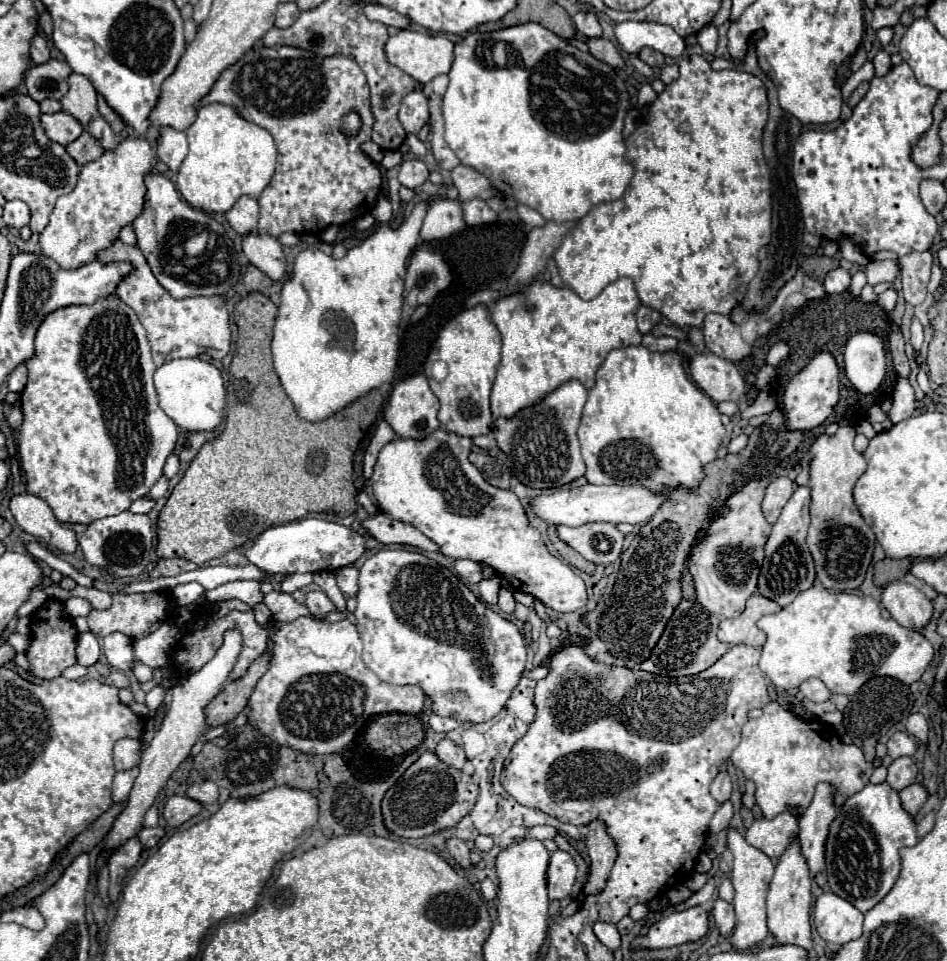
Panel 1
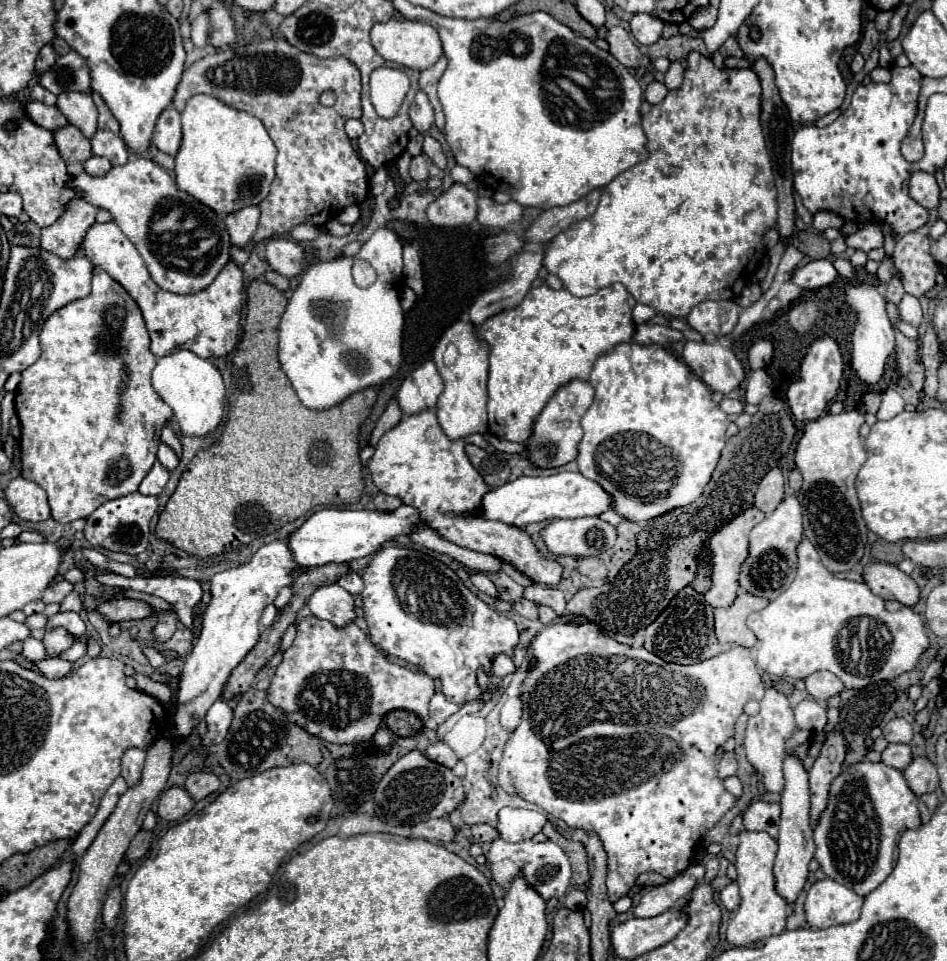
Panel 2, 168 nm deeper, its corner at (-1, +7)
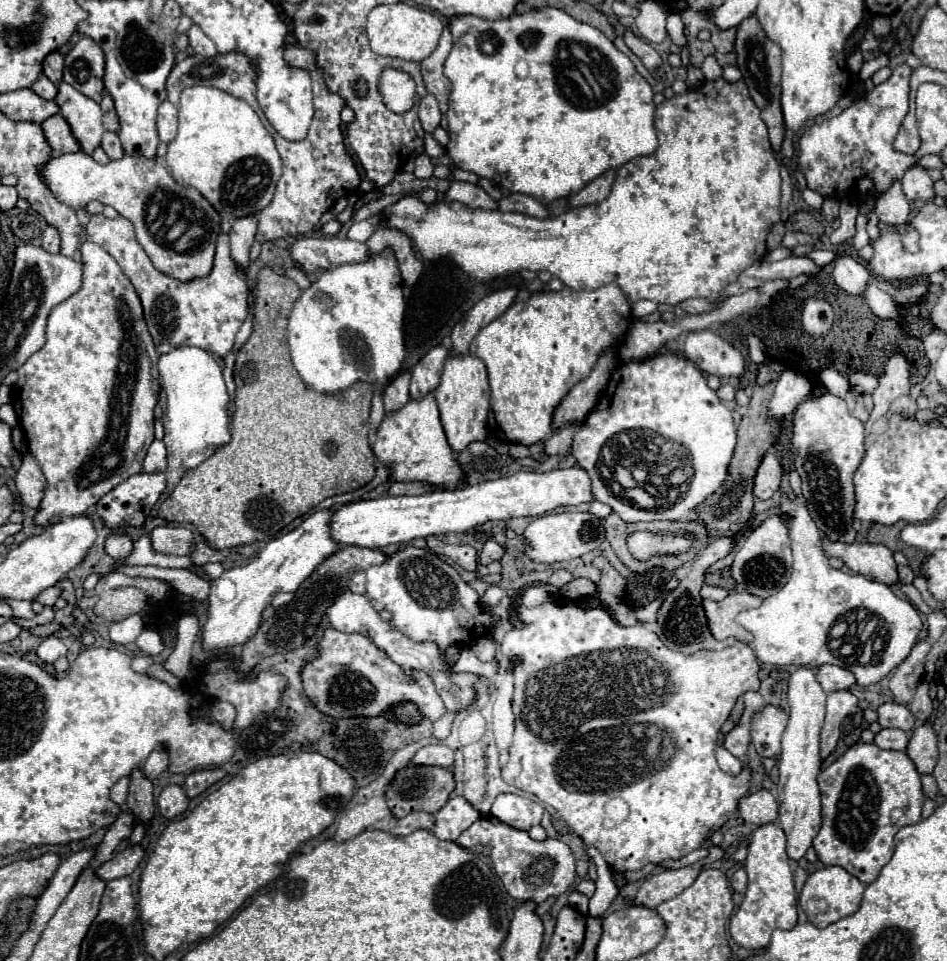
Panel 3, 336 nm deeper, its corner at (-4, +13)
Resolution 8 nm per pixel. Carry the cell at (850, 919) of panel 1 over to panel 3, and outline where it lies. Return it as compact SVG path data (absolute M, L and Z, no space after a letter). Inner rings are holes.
M838 865L824 867L824 869L814 871L806 879L806 885L798 897L798 903L800 903L800 907L806 913L810 923L814 923L816 927L826 927L826 925L830 925L842 917L856 913L856 909L860 907L864 889L866 889L866 885L860 883L854 875L850 875L846 869L842 869Z

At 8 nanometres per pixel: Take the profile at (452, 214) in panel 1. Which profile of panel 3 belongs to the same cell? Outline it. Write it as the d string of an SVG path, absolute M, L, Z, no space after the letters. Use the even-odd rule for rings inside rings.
M452 181L446 201L460 201L472 209L496 209L498 203L480 187L464 181Z

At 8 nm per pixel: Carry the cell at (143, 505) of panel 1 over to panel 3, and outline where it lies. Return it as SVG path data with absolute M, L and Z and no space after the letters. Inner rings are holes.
M154 439L144 457L144 471L164 471L166 469L166 447L162 441Z

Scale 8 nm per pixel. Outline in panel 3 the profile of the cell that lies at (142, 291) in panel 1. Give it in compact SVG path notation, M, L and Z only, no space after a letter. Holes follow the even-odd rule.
M92 215L90 223L86 225L86 235L90 241L104 247L118 261L126 277L132 281L144 307L146 325L160 355L184 345L200 347L222 359L232 351L234 337L248 313L248 285L246 275L236 267L230 257L228 235L220 233L220 237L216 239L216 255L210 275L190 281L178 281L166 273L160 273L152 265L142 245L136 241L134 225L124 217L108 219L104 215Z

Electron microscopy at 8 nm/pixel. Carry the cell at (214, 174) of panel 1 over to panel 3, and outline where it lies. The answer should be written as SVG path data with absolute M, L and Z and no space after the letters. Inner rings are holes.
M186 87L178 105L178 135L168 143L166 167L182 185L198 189L220 215L258 215L272 201L282 175L274 139L254 109L216 87Z

